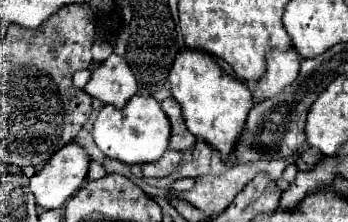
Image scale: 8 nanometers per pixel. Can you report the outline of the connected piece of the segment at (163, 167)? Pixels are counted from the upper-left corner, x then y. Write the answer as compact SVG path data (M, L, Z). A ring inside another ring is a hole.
M168 150L160 160L150 162L150 164L142 164L142 174L148 178L164 178L176 170L180 160L182 160L182 152Z

